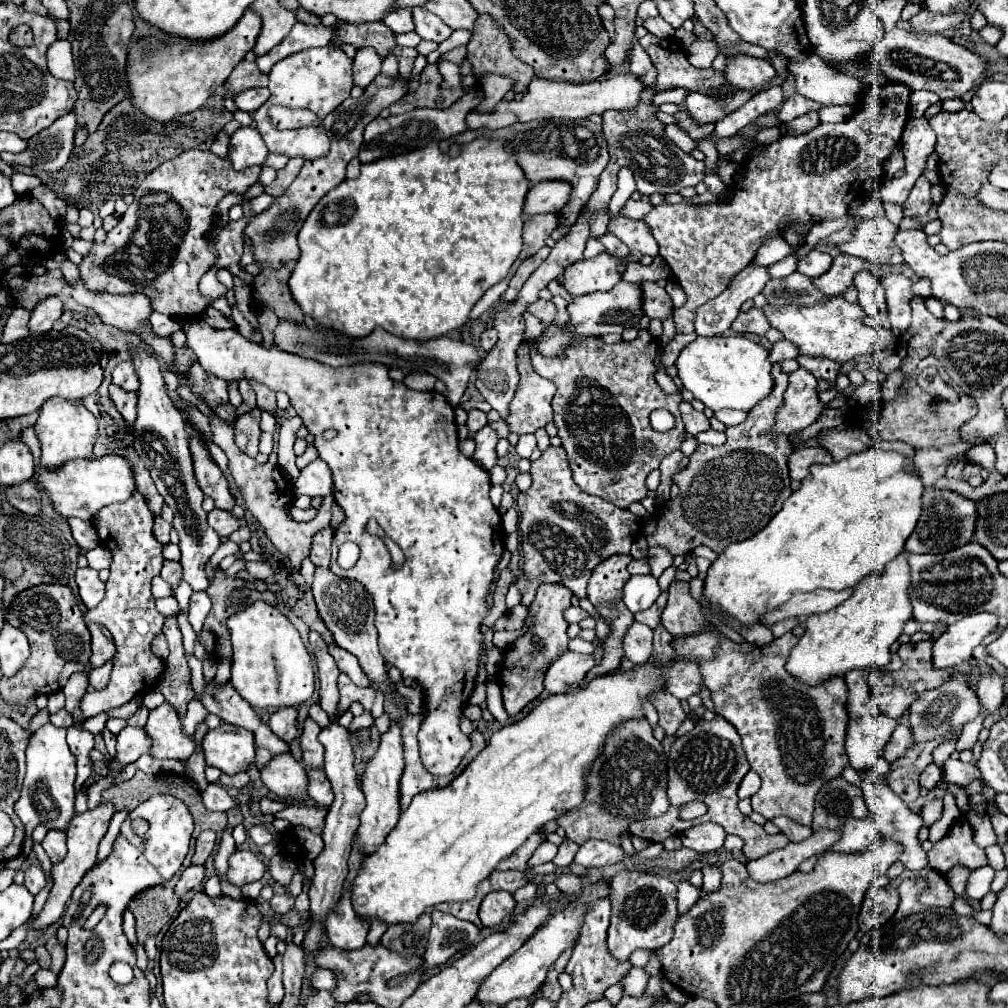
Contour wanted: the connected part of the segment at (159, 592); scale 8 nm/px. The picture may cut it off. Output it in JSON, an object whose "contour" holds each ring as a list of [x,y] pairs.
{"contour":[[[156,575],[156,577],[152,579],[152,595],[158,599],[158,597],[166,597],[166,595],[170,595],[170,593],[172,593],[170,585],[166,585],[160,575]]]}

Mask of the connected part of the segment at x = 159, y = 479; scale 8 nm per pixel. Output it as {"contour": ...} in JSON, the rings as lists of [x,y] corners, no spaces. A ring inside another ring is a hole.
{"contour":[[[134,349],[132,353],[134,353],[132,361],[140,377],[138,417],[134,421],[134,449],[138,451],[138,457],[146,463],[146,469],[150,471],[158,487],[158,493],[164,497],[166,505],[172,507],[174,511],[172,527],[176,527],[180,535],[180,564],[183,569],[183,579],[186,583],[190,583],[194,591],[204,591],[210,585],[206,577],[205,563],[220,547],[220,537],[206,523],[206,511],[202,509],[204,493],[200,491],[194,475],[194,461],[188,447],[186,423],[180,411],[170,401],[170,397],[166,395],[166,385],[156,359],[152,359],[140,349]]]}

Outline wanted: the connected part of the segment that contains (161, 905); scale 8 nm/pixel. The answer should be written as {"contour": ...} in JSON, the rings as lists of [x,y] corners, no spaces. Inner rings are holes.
{"contour":[[[164,883],[146,893],[140,893],[128,909],[136,917],[136,935],[138,943],[146,943],[150,937],[156,937],[160,929],[174,917],[178,911],[180,899],[174,895],[174,883]]]}

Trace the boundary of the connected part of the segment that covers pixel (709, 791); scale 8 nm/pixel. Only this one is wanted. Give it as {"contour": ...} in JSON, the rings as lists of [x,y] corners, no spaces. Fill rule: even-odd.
{"contour":[[[716,715],[712,721],[700,721],[690,733],[684,737],[678,737],[670,751],[668,751],[668,799],[670,809],[656,819],[646,821],[634,821],[630,825],[630,833],[648,841],[664,841],[672,835],[680,835],[686,829],[700,825],[700,823],[718,823],[724,827],[728,835],[738,835],[744,839],[744,855],[746,859],[758,859],[770,851],[782,849],[790,839],[784,833],[768,835],[762,825],[750,821],[748,815],[744,815],[736,805],[736,789],[742,781],[742,777],[750,771],[740,735],[724,717]],[[690,801],[704,801],[708,811],[692,821],[680,819],[680,805],[686,805]]]}

